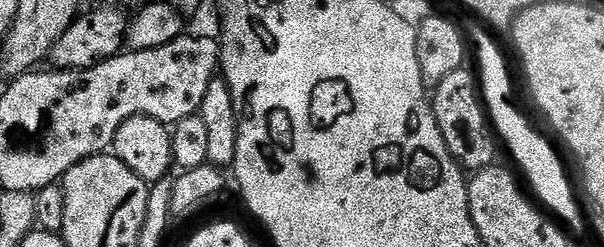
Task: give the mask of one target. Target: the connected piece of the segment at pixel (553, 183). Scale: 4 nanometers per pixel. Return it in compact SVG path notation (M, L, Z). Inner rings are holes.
M483 40L476 48L473 48L473 56L474 52L476 58L479 59L477 76L481 81L481 95L485 101L489 119L494 131L497 133L498 139L502 143L503 140L507 143L507 148L511 151L512 158L519 163L520 170L527 175L527 180L531 183L532 189L530 188L530 191L533 193L533 196L533 191L535 191L536 197L534 196L534 199L548 213L556 212L556 214L551 214L558 217L568 229L581 227L583 216L579 213L579 204L575 201L575 192L571 189L571 180L567 177L567 172L563 169L563 164L559 161L559 156L555 153L554 146L545 137L538 136L535 133L534 126L515 109L515 104L511 101L511 80L507 77L507 64L503 61L503 56L499 53L498 46L491 40Z

